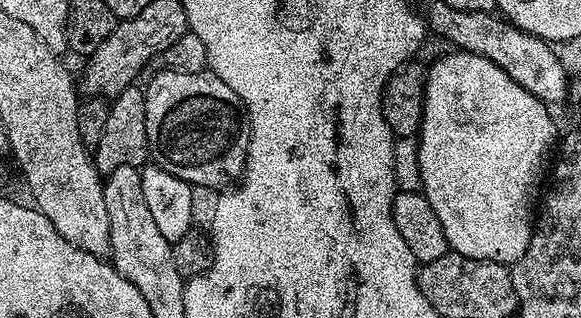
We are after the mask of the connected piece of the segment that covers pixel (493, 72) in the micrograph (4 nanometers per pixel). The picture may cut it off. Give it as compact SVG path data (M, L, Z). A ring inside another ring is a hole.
M448 50L445 56L440 56L432 65L427 65L424 73L424 109L422 110L422 122L418 133L419 144L418 170L421 172L420 187L427 198L428 204L434 206L434 214L438 214L438 222L442 222L442 230L446 230L446 242L449 249L457 252L459 256L465 256L471 260L489 260L509 266L515 264L522 254L526 254L526 246L532 237L532 225L534 223L534 200L532 204L532 187L544 168L544 155L552 144L552 116L549 105L543 100L530 94L506 70L501 70L490 62L490 58L482 58L478 54L470 54L459 50Z

